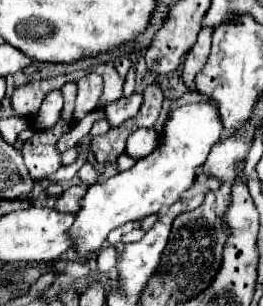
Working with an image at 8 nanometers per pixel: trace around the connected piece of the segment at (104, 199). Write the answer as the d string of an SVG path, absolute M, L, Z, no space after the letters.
M207 103L177 107L165 123L163 139L151 155L139 159L131 169L87 189L81 209L75 215L75 223L69 229L69 233L73 233L73 251L81 257L89 257L101 249L113 229L129 221L141 221L153 213L163 213L169 205L179 201L195 183L197 167L205 163L211 147L219 143L221 133L223 125L219 121L217 107Z

